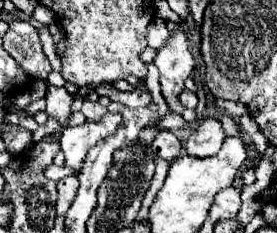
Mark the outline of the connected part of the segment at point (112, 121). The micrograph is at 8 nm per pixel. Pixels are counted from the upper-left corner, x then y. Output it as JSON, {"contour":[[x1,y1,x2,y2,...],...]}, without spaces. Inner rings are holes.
{"contour":[[108,111,98,123,86,121,84,125,62,129,60,147,66,155,66,165,72,167,74,171,80,171,88,149,94,147,98,141,106,139,110,133,114,133,114,129,120,125,120,121,122,121,120,113]]}

